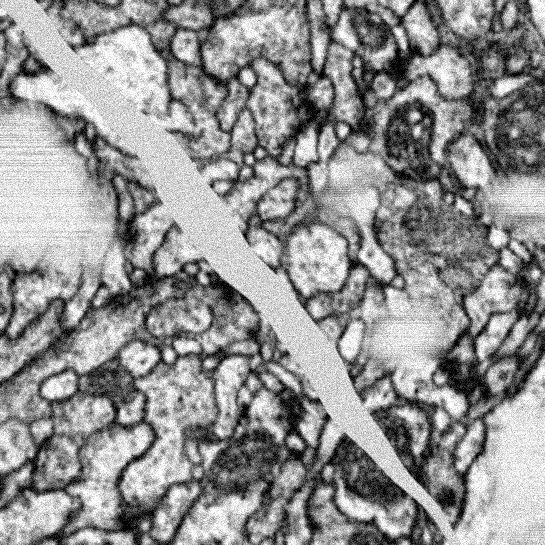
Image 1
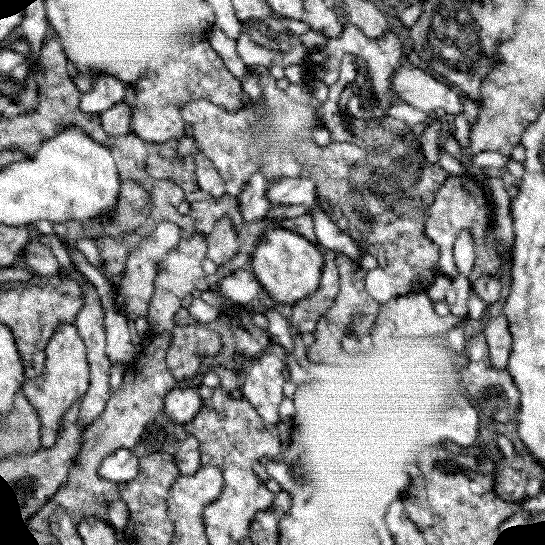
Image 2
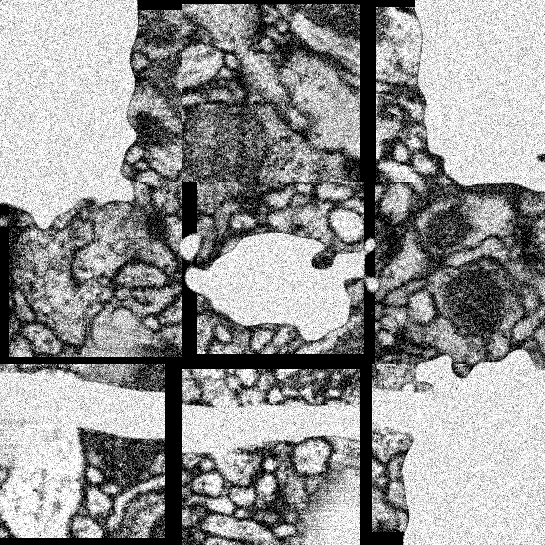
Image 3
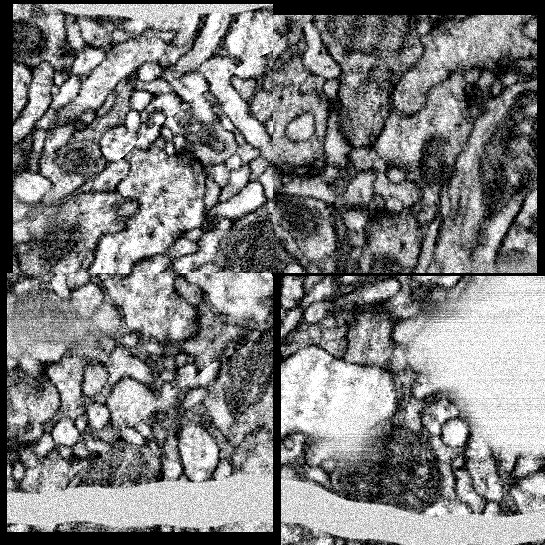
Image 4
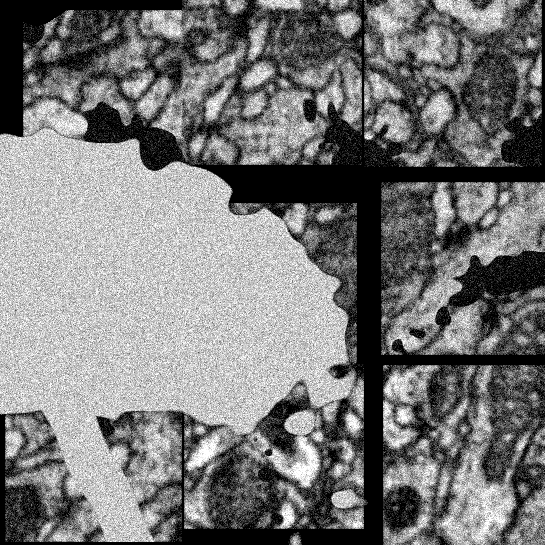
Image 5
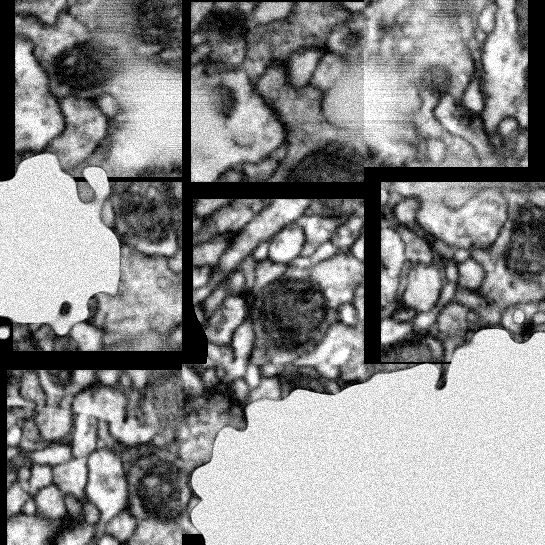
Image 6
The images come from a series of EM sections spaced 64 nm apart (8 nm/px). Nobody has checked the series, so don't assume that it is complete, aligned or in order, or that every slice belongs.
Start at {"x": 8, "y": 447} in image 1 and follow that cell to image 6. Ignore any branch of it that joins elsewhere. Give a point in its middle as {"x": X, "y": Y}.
{"x": 220, "y": 329}

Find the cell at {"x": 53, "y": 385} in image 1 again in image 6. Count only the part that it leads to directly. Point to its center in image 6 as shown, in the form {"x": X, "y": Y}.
{"x": 286, "y": 245}

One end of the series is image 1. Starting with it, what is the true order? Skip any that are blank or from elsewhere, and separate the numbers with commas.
1, 2, 3, 4, 5, 6

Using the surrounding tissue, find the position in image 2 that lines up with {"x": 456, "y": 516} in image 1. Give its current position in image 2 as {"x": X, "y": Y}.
{"x": 516, "y": 412}

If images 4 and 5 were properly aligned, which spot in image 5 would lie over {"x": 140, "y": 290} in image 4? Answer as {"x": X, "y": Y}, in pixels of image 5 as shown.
{"x": 395, "y": 15}

